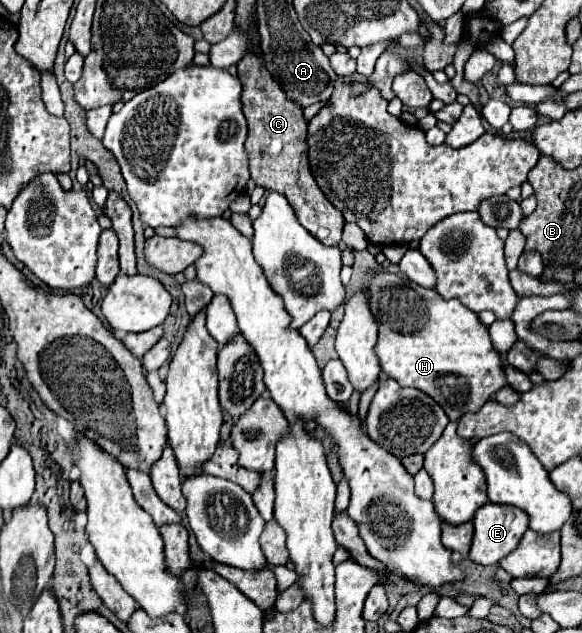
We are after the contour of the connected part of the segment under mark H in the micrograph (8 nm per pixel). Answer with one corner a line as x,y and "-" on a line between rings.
367,271
365,281
369,309
379,325
375,355
381,361
381,369
401,387
413,387
427,393
445,409
447,417
455,421
465,411
477,411
491,395
507,385
501,355
493,349
487,327
479,321
477,313
461,305
459,299
445,301
437,291
425,291
417,283
387,271

